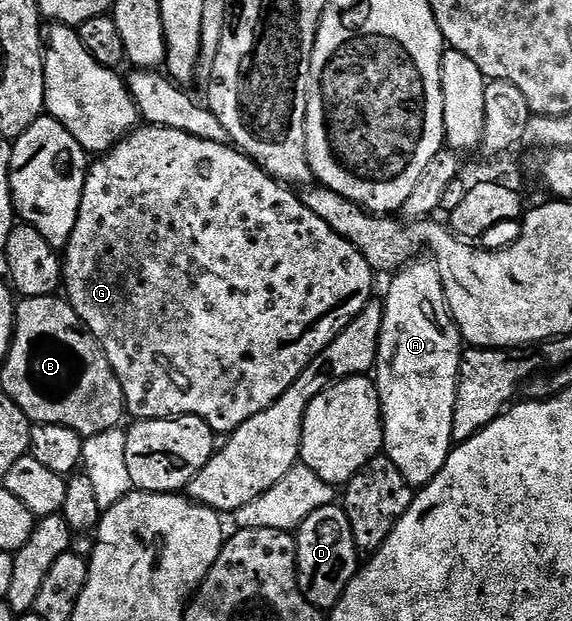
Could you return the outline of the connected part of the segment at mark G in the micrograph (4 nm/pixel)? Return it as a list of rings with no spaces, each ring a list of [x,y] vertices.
[[[148,124],[138,125],[128,138],[121,139],[116,146],[111,147],[106,154],[100,155],[90,165],[85,175],[85,187],[83,188],[83,200],[79,204],[79,216],[75,220],[75,228],[71,232],[69,243],[65,245],[63,251],[64,297],[67,299],[69,306],[79,316],[81,325],[96,338],[97,343],[103,348],[103,352],[123,388],[126,411],[130,415],[134,414],[132,417],[137,420],[146,418],[180,418],[182,414],[194,414],[202,418],[211,427],[214,435],[217,436],[232,434],[243,424],[247,424],[247,420],[251,420],[251,416],[271,408],[271,404],[275,404],[275,400],[279,400],[279,396],[283,396],[283,392],[287,392],[287,388],[291,388],[291,384],[295,384],[295,380],[303,372],[303,368],[307,368],[307,364],[311,364],[311,360],[315,360],[315,356],[322,354],[345,331],[347,324],[351,324],[351,320],[355,320],[355,316],[359,316],[359,312],[363,312],[363,308],[374,297],[373,277],[375,277],[373,267],[367,264],[364,256],[350,242],[343,240],[330,226],[323,224],[323,220],[319,220],[319,216],[315,216],[315,212],[311,212],[311,208],[303,205],[300,197],[288,185],[269,177],[246,154],[241,153],[240,150],[229,144],[215,144],[211,140],[199,140],[199,136],[191,136],[187,132],[179,132],[175,128],[163,128],[162,126]]]

